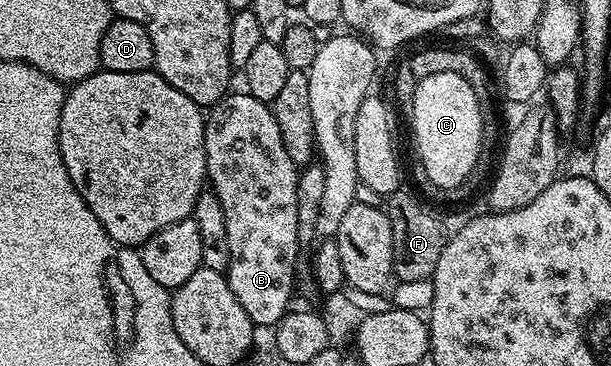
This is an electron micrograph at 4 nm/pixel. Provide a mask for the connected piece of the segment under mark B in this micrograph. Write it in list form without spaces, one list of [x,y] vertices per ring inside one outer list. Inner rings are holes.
[[[246,92],[235,93],[210,107],[203,123],[206,181],[225,212],[231,257],[225,271],[229,288],[255,327],[273,328],[292,305],[291,293],[297,287],[299,170],[285,153],[281,128],[277,128],[270,105]]]

